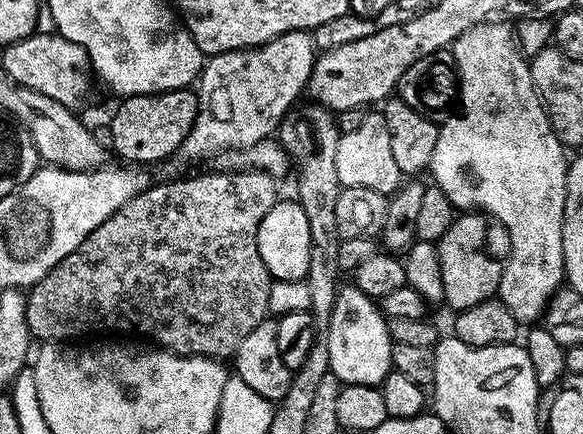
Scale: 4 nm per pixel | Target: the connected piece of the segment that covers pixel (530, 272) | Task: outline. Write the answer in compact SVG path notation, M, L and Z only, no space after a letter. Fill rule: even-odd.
M486 22L477 24L471 30L464 32L451 46L453 61L457 63L457 77L459 79L459 110L454 111L449 119L444 121L437 129L437 141L435 142L435 154L431 154L431 162L428 171L433 172L432 183L451 198L454 209L472 210L478 214L498 220L505 227L509 235L509 261L504 261L501 270L501 285L497 288L497 296L505 304L518 306L517 304L541 304L548 305L549 299L554 296L558 288L562 287L565 280L565 259L563 258L563 210L565 209L565 187L567 186L567 149L561 143L556 132L553 131L553 123L545 112L545 105L541 103L541 97L537 95L537 88L531 78L529 69L530 61L526 53L517 46L517 37L514 29L509 28L505 22Z

